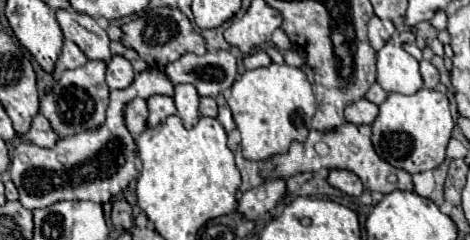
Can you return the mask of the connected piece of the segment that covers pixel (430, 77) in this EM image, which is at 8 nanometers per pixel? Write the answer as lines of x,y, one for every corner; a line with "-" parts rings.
422,59
422,61
420,61
420,73
422,73
422,79
424,79
424,87
434,89
434,87
438,85
440,75
438,75
436,67
434,67
430,61
426,61
426,59

